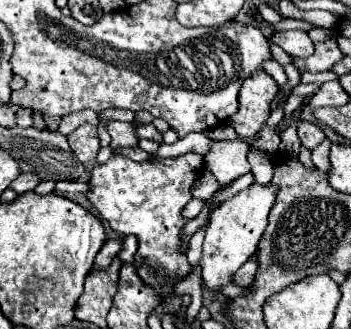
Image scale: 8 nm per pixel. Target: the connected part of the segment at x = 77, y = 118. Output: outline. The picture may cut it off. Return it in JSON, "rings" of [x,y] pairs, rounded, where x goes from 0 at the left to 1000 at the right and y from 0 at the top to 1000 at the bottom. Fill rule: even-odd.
{"rings":[[[217,337],[217,343],[199,343],[188,350],[177,368],[171,368],[171,386],[165,398],[182,404],[182,410],[199,410],[205,392],[222,392],[234,374],[256,374],[256,380],[274,380],[285,374],[285,343],[268,343],[268,337]]]}

